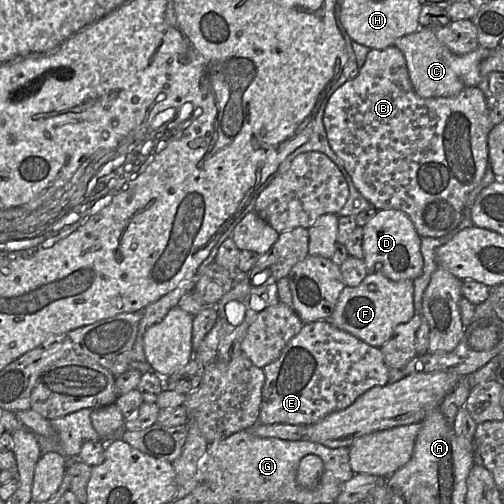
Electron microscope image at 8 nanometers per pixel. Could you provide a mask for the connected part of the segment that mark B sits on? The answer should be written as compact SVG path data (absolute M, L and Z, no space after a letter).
M394 46L369 51L357 75L328 98L323 124L332 150L343 161L359 192L377 210L396 209L407 214L421 238L441 237L458 226L470 192L489 168L488 134L493 125L483 92L469 87L453 97L419 97L411 84L405 57Z

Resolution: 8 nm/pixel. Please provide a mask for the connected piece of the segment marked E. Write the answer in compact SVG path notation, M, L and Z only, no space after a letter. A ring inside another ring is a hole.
M328 320L304 323L299 333L286 344L279 357L263 367L265 384L262 390L259 423L315 424L329 414L345 409L369 389L386 385L389 370L381 349L335 327Z

